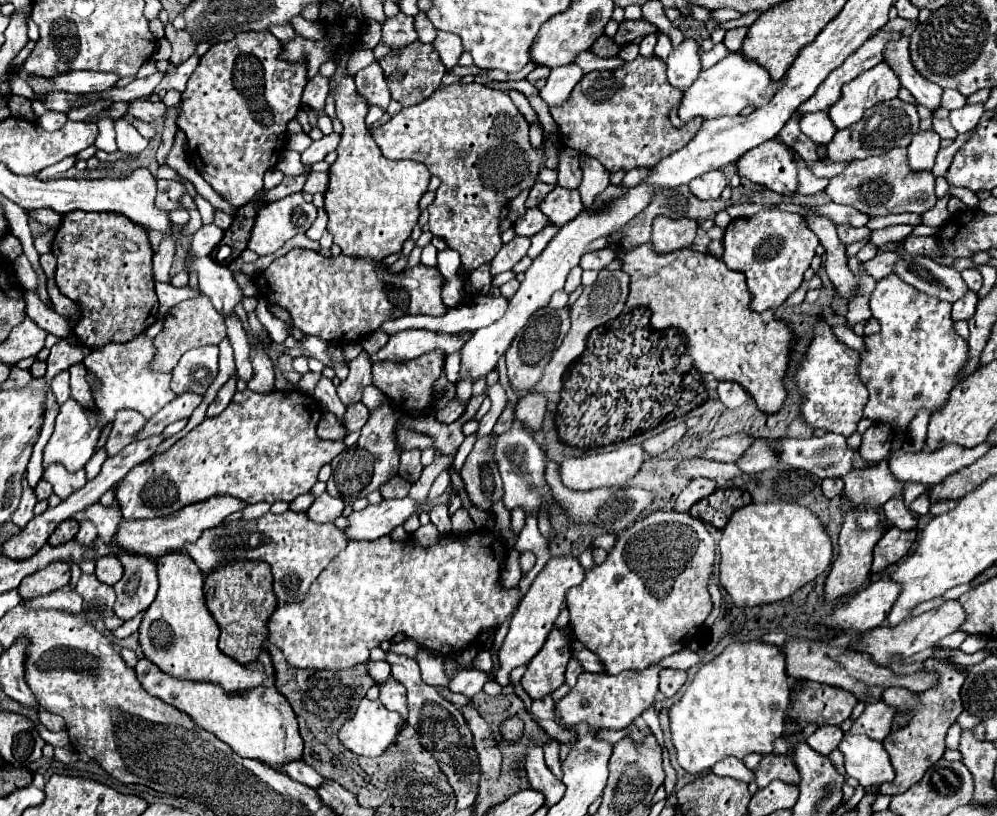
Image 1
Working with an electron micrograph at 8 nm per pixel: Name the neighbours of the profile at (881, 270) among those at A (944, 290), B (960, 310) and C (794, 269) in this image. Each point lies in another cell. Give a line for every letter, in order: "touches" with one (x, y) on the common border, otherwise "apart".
A: touches (898, 261)
B: apart
C: apart

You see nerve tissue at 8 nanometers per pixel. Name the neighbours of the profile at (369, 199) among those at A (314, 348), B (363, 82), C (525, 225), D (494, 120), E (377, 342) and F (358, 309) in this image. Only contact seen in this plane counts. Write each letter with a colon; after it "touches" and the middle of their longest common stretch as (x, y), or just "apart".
A: apart
B: touches (360, 92)
C: apart
D: touches (399, 159)
E: apart
F: touches (361, 257)

